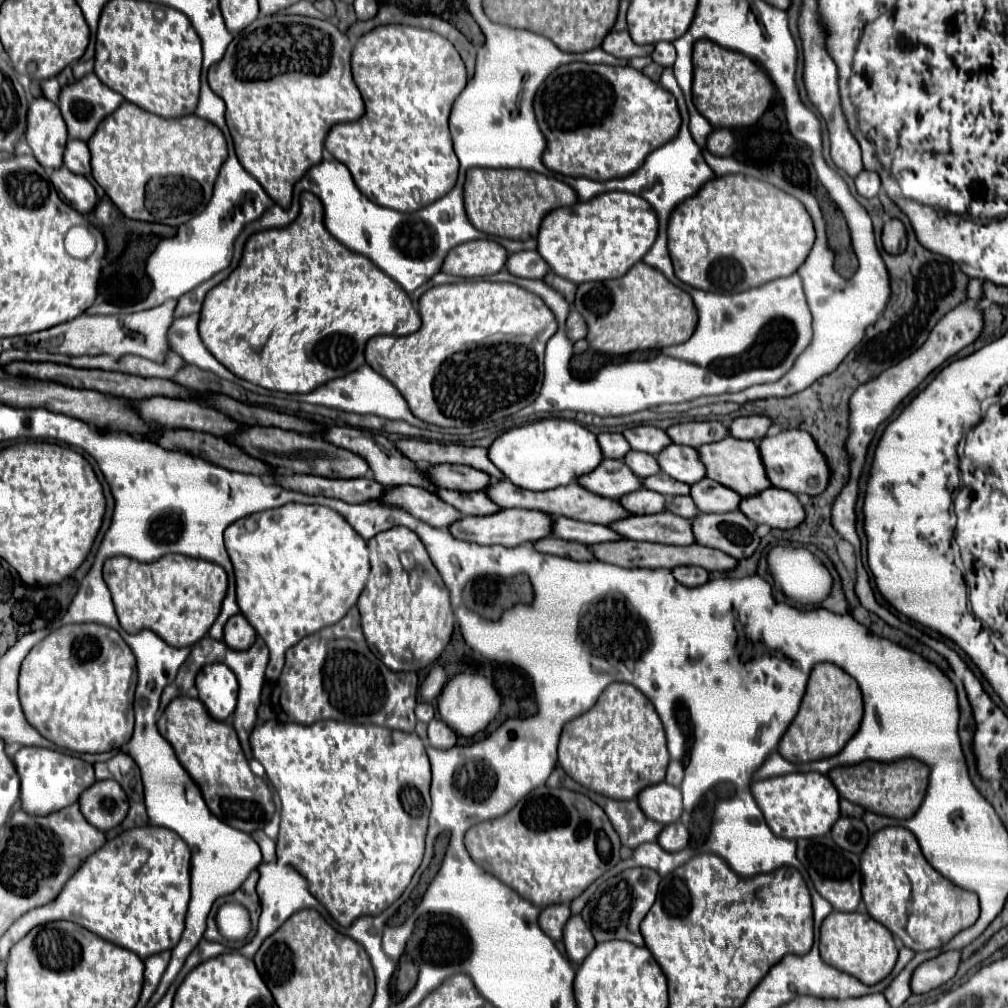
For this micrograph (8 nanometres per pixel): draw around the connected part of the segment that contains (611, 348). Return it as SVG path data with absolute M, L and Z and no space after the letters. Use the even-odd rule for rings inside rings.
M637 262L621 278L579 284L573 308L583 316L587 324L585 340L589 342L589 350L599 354L627 354L633 350L649 350L649 348L665 348L665 346L681 344L693 334L697 324L697 310L693 306L691 296L679 286L671 284L663 274L659 274L655 268L647 266L645 262Z

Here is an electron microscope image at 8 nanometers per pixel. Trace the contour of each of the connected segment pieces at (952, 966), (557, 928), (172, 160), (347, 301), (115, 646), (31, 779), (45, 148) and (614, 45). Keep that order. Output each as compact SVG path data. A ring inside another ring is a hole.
M949 950L931 960L925 960L915 968L911 976L911 992L923 994L951 980L957 972L959 960L961 960L961 954L957 950Z
M551 904L541 910L539 926L549 938L561 940L561 930L563 930L565 922L569 920L569 916L571 916L571 912L569 912L567 904Z
M123 102L113 114L109 114L87 142L91 150L91 174L95 182L105 190L113 204L133 220L159 222L167 226L181 226L197 216L211 200L213 182L219 174L221 164L227 158L227 142L223 132L191 114L181 118L161 118L131 102Z
M303 192L301 194L301 212L297 216L297 220L293 220L289 226L285 228L269 228L269 230L261 230L249 236L249 240L245 242L243 248L243 256L239 266L229 274L227 280L223 280L221 284L217 284L203 300L201 306L201 316L199 316L199 336L205 344L205 348L227 368L231 370L235 376L257 384L261 388L267 390L275 390L275 392L287 392L287 394L305 394L311 392L313 388L337 378L337 376L345 376L353 370L357 370L359 366L365 364L365 356L363 356L363 348L365 342L377 334L393 334L393 336L407 336L411 332L415 332L421 326L421 318L419 312L413 308L411 298L405 294L405 290L401 286L397 286L391 278L387 278L373 262L369 262L367 258L363 258L361 254L355 254L351 250L347 250L341 242L337 242L333 236L329 236L327 228L323 226L323 204L321 200L311 194L311 192Z
M67 624L57 630L53 630L49 636L45 636L39 644L31 648L31 652L25 656L19 672L19 700L25 712L27 722L49 742L53 742L59 748L71 750L71 752L109 752L115 748L121 748L125 742L129 742L133 734L133 694L137 686L137 668L135 668L135 656L131 648L125 644L125 640L109 626L103 624Z
M21 748L13 756L13 764L21 778L21 810L33 816L47 816L77 802L77 796L95 782L89 762L47 748Z
M39 96L29 104L25 138L41 166L61 168L63 150L67 144L67 128L57 104L45 96Z
M609 32L601 44L601 48L617 58L635 58L635 56L641 56L641 46L637 46L629 32Z

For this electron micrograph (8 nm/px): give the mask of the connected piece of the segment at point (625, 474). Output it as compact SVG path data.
M609 458L601 460L601 464L593 472L579 476L575 482L597 496L611 500L617 500L623 494L641 488L641 480L625 464L621 464L621 460L609 460Z

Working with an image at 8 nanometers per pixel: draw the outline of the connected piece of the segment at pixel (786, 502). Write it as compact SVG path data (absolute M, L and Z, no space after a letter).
M773 486L759 492L757 496L741 498L739 510L755 524L767 524L781 530L795 528L805 518L797 496Z

